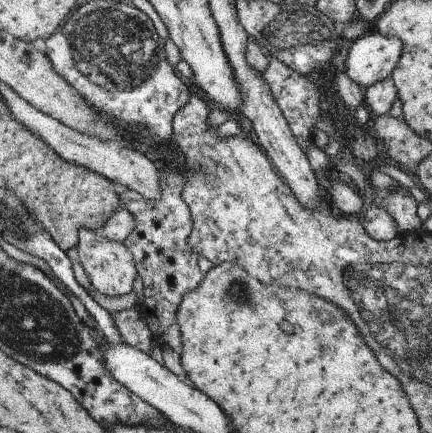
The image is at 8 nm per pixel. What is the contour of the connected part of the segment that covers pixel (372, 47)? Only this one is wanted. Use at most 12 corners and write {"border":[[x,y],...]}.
{"border":[[371,30],[340,66],[359,88],[391,78],[400,39]]}

